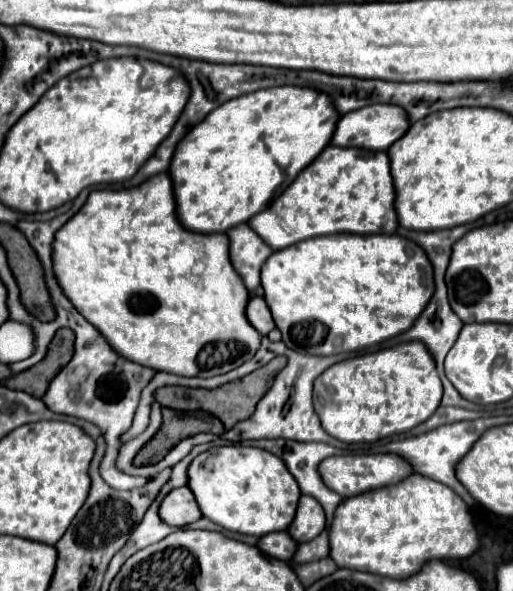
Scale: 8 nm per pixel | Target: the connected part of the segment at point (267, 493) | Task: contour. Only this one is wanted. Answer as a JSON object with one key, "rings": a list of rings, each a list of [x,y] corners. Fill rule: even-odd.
{"rings":[[[223,445],[199,453],[189,465],[187,487],[195,495],[203,517],[227,531],[255,537],[285,531],[295,517],[301,495],[297,481],[279,457],[265,449],[243,445]]]}

